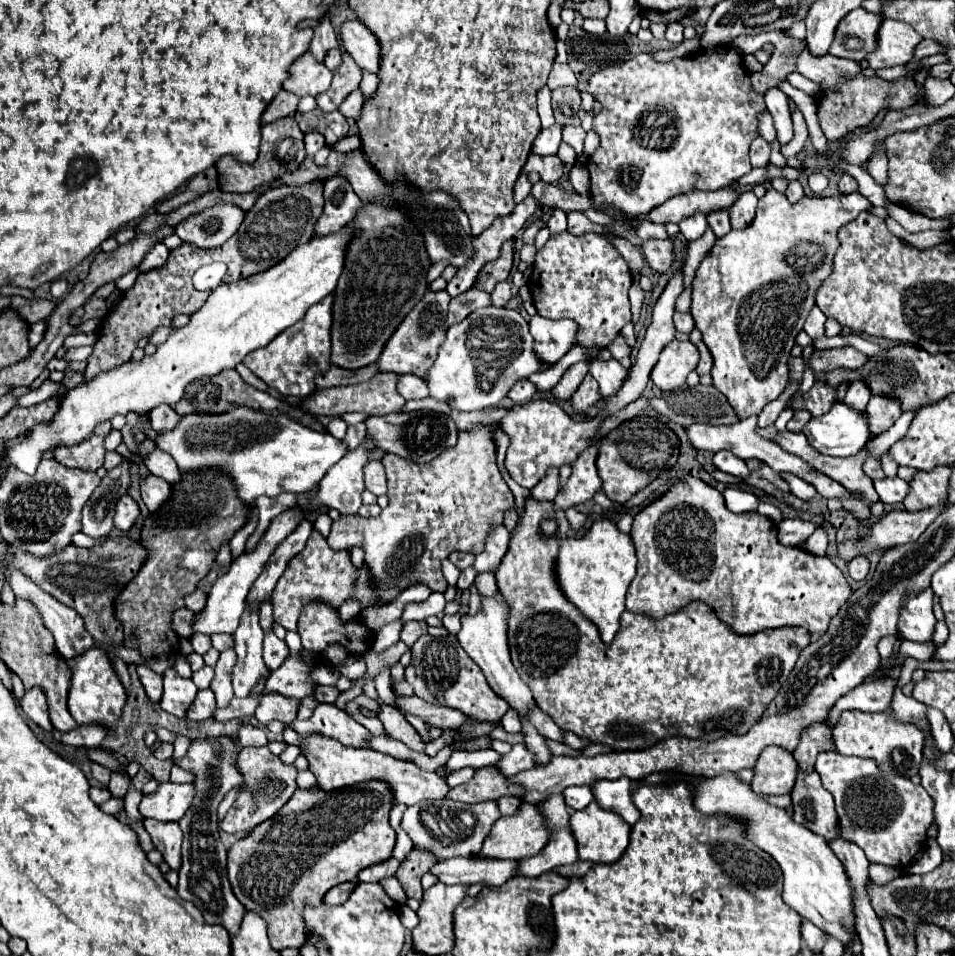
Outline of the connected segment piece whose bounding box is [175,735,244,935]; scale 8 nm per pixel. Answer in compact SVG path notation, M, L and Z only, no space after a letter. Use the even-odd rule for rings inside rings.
M210 737L210 739L196 739L192 741L188 753L176 761L178 767L186 771L194 771L196 779L196 797L192 803L192 809L178 821L180 829L184 831L184 843L182 843L182 867L180 867L180 881L178 881L178 895L186 901L192 901L200 911L204 911L206 923L218 923L226 927L232 935L238 933L244 907L242 903L234 897L230 889L230 881L226 877L226 847L222 845L218 837L218 815L216 809L234 785L242 783L242 775L234 769L234 757L236 749L230 737ZM218 745L224 747L224 757L216 757Z

